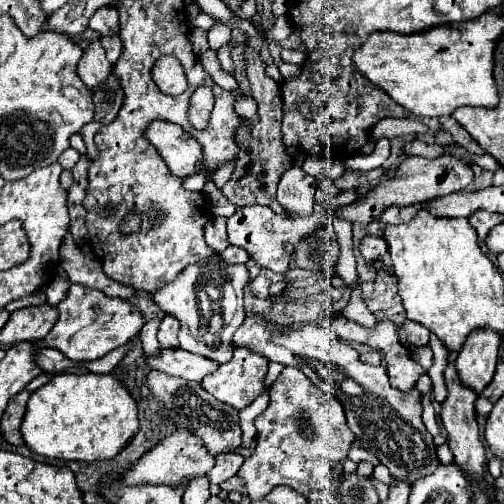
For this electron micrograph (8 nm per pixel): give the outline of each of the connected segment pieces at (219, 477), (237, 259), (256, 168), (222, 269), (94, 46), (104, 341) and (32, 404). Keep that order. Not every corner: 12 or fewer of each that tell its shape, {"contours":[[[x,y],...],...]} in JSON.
{"contours":[[[236,453],[216,455],[208,473],[220,485],[238,473],[244,457]],[[230,245],[220,255],[228,263],[246,263],[250,253]],[[246,47],[260,121],[244,121],[240,155],[222,193],[238,207],[276,201],[294,165],[282,141],[282,99]],[[188,265],[154,303],[180,321],[180,347],[232,357],[246,265]],[[100,41],[82,53],[76,73],[96,93],[112,73]],[[70,285],[40,341],[94,361],[144,327],[136,305]],[[62,373],[30,395],[24,443],[108,461],[138,433],[112,375]]]}

